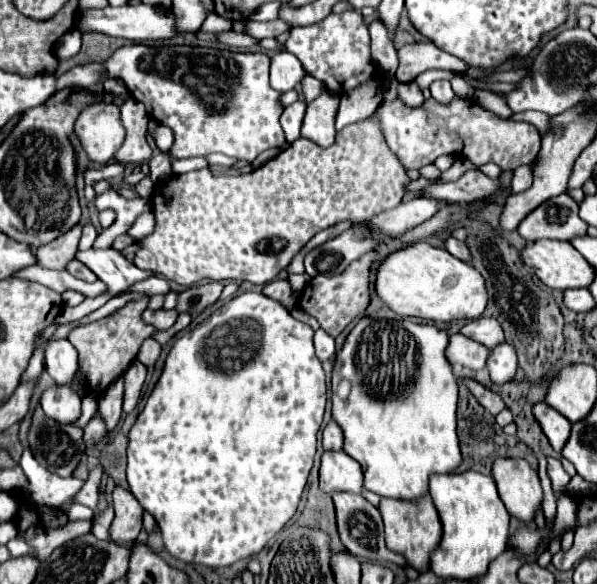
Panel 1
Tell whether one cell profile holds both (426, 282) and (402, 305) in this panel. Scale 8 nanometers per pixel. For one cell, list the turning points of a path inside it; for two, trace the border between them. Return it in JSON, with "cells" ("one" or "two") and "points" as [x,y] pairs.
{"cells":"one","points":[[412,291]]}

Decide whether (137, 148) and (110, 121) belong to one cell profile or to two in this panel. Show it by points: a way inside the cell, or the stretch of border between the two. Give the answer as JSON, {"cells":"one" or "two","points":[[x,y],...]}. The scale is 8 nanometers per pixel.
{"cells":"two","points":[[115,160],[117,152],[120,150],[120,147],[122,147],[123,142],[126,140],[126,129],[124,129],[124,124],[121,118],[120,102]]}

